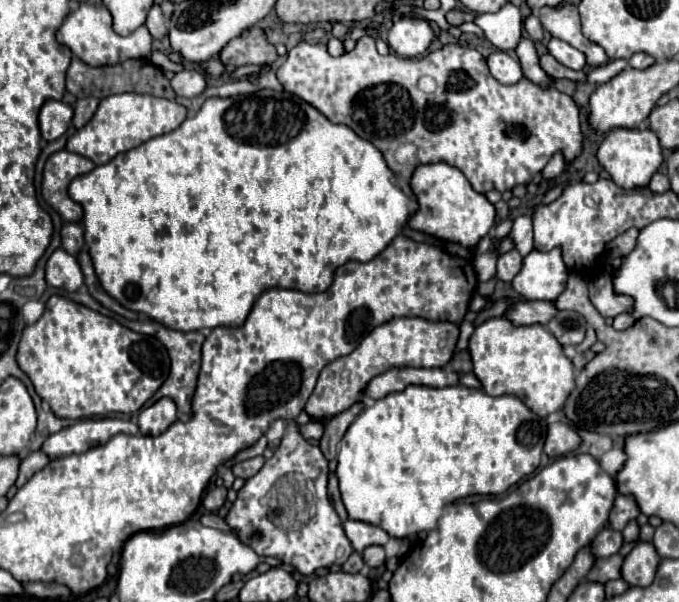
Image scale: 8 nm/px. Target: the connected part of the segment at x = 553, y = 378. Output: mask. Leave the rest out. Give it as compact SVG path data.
M492 317L478 325L470 337L470 355L474 363L474 373L482 381L488 395L516 395L520 397L530 411L540 417L546 417L564 407L564 401L574 391L574 367L572 361L564 355L562 345L544 325L514 325L508 317Z

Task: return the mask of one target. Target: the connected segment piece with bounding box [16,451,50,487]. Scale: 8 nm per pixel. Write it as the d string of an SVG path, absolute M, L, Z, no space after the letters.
M34 451L34 453L30 453L28 457L24 457L24 459L22 459L22 465L20 465L20 475L18 475L16 485L22 487L36 471L44 469L44 467L48 465L48 461L50 461L50 457L48 457L46 453L42 453L42 451Z

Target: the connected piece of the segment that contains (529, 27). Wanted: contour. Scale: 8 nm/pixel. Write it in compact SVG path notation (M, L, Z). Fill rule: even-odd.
M530 15L530 17L524 21L524 29L526 29L526 33L528 33L528 37L530 37L532 41L542 41L544 29L542 29L542 23L540 23L540 19L538 19L536 15Z

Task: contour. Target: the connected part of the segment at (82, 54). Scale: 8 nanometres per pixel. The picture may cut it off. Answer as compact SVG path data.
M80 3L76 11L72 11L56 33L58 43L66 45L76 57L92 67L104 67L114 63L124 63L126 59L150 59L152 55L152 35L146 25L140 25L130 35L118 35L112 27L112 15L106 7L96 7L90 3Z

